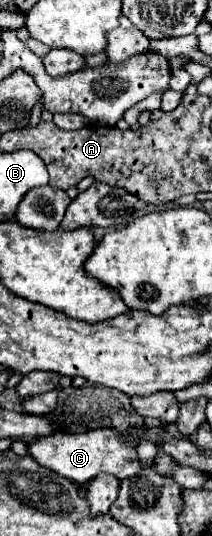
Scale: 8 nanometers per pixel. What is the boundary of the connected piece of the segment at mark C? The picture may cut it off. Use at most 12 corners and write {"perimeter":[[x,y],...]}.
{"perimeter":[[117,430],[57,432],[27,444],[41,466],[87,484],[143,468]]}

